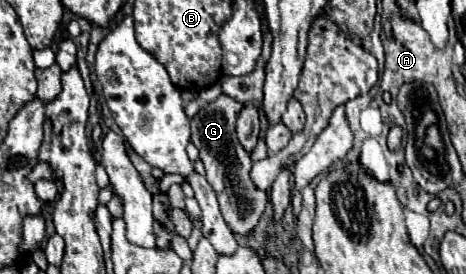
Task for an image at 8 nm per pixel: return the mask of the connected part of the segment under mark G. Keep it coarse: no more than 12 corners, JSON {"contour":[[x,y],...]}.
{"contour":[[226,94],[192,118],[192,142],[224,222],[248,236],[268,204],[238,166],[240,104]]}

